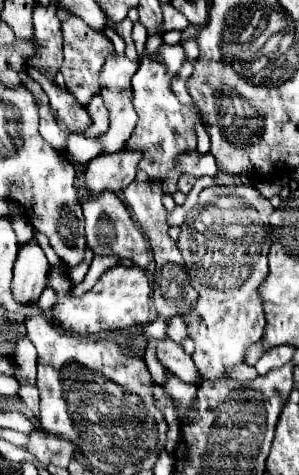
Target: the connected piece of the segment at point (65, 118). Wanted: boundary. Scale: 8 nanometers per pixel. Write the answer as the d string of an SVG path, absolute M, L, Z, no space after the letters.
M26 66L26 74L30 78L34 78L46 92L46 96L50 100L50 108L54 112L54 120L58 120L58 126L62 130L66 130L70 134L82 134L84 130L88 130L92 126L92 118L88 116L88 112L82 106L78 106L74 102L74 96L68 90L60 90L54 82L50 82L36 68Z

